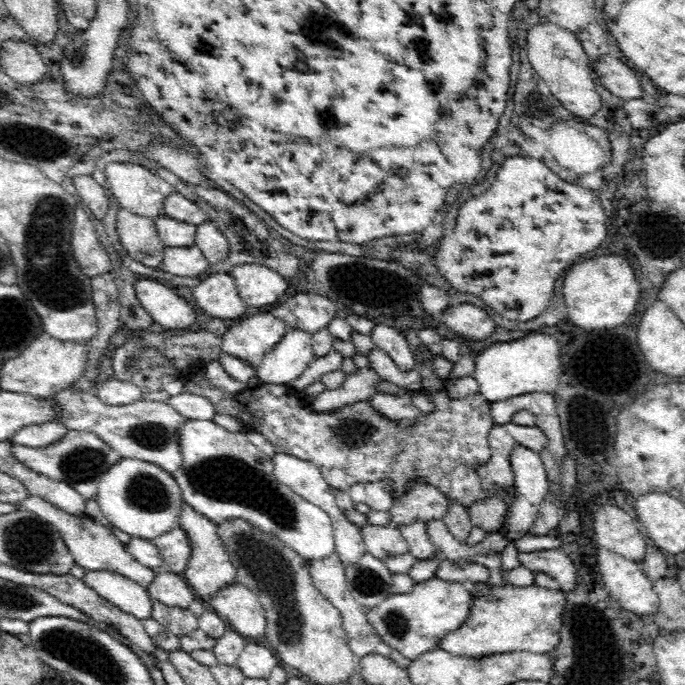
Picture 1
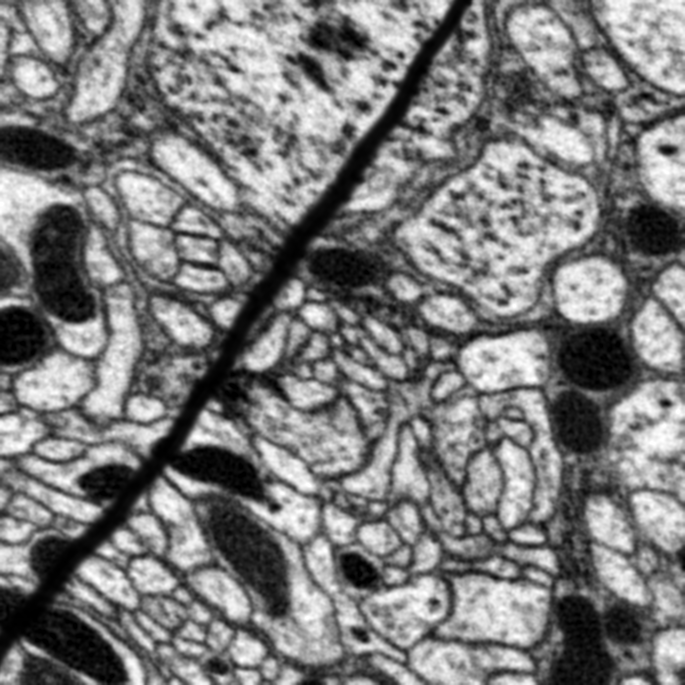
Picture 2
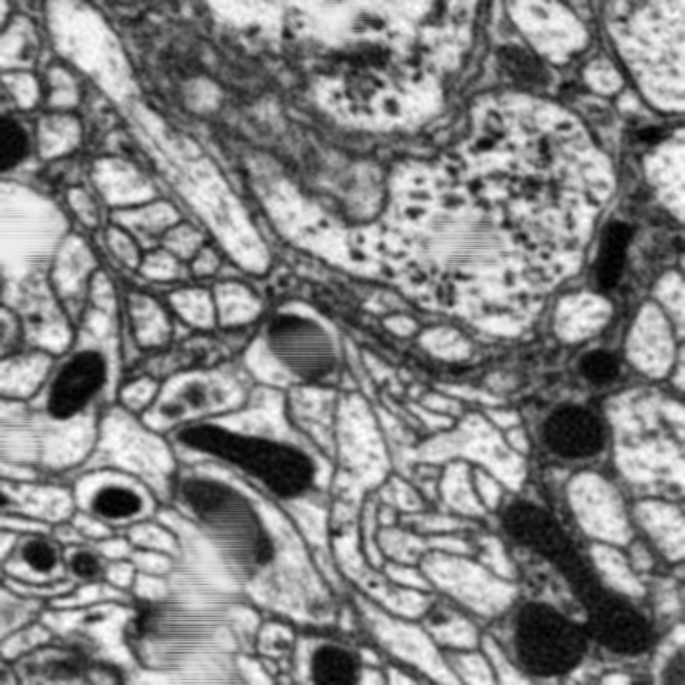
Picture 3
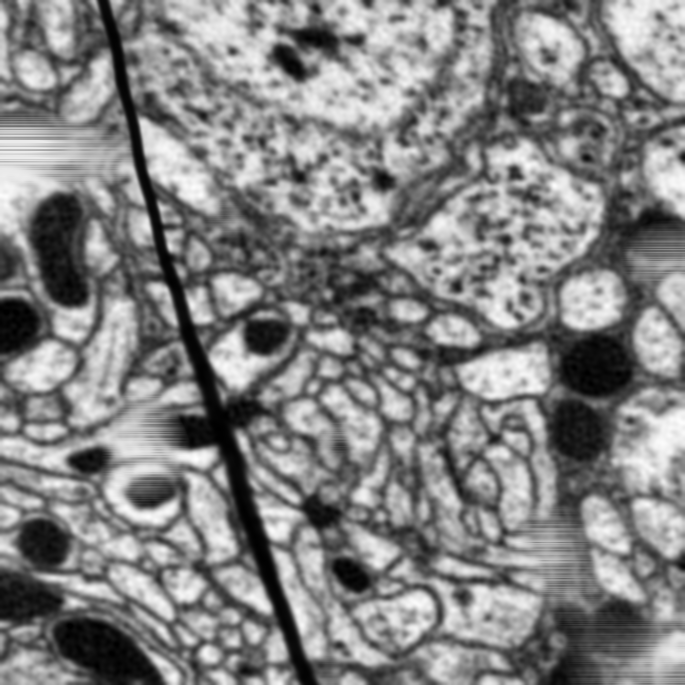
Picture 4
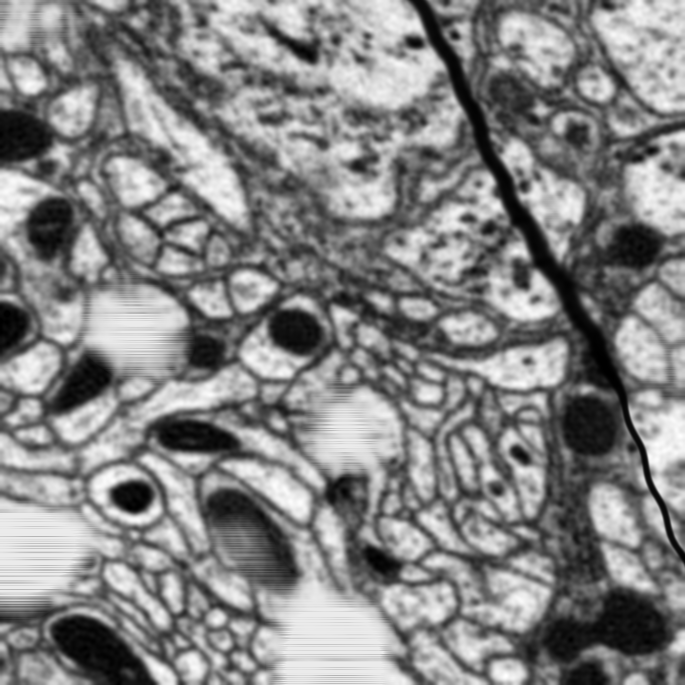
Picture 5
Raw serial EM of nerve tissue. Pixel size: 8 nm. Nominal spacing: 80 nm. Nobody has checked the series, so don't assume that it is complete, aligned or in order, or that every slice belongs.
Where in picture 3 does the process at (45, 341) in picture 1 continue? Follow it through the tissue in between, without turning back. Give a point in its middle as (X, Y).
(19, 376)

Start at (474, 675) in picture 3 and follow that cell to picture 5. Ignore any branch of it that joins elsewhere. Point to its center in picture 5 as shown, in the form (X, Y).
(509, 675)

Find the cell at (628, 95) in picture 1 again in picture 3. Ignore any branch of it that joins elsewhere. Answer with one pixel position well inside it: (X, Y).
(603, 77)

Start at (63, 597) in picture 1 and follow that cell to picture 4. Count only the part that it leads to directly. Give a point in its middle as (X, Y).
(98, 589)

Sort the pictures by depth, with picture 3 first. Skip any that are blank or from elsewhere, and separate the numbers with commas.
3, 5, 4, 2, 1

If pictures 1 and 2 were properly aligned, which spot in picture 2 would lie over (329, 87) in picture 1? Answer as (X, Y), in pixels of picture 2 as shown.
(345, 99)

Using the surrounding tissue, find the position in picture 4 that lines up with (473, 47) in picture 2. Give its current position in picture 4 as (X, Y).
(483, 62)

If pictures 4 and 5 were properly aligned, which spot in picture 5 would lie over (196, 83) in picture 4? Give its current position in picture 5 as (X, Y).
(215, 75)

